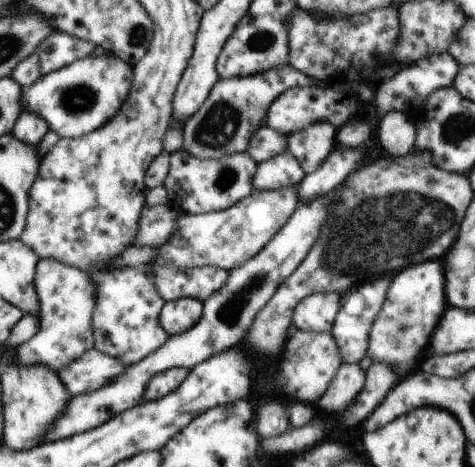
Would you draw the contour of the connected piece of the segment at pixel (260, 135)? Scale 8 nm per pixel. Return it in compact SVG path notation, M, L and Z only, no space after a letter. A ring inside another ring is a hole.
M262 125L252 134L247 152L257 164L289 152L287 135L270 126Z

